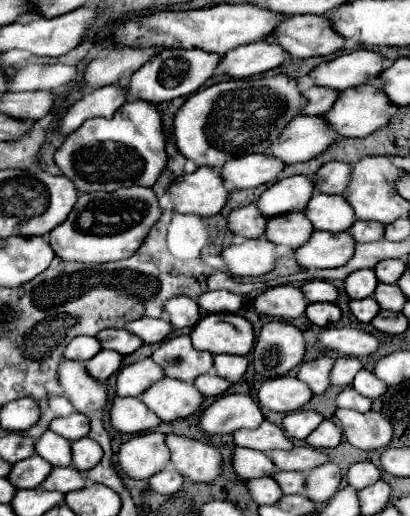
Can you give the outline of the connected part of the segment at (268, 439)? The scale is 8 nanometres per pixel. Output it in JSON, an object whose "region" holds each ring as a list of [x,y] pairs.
{"region":[[[264,421],[258,429],[240,429],[234,433],[234,443],[238,447],[246,445],[260,445],[260,447],[246,447],[246,449],[260,449],[262,453],[270,453],[274,449],[292,449],[292,441],[286,433],[270,421]]]}

